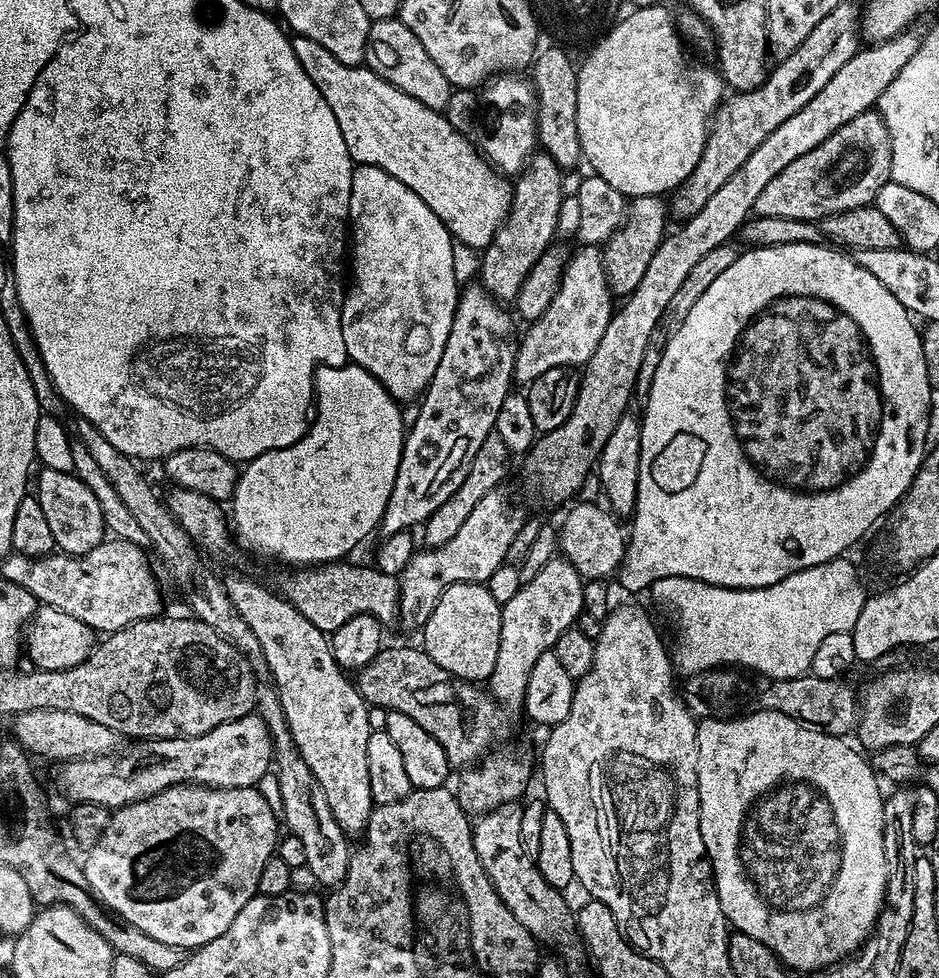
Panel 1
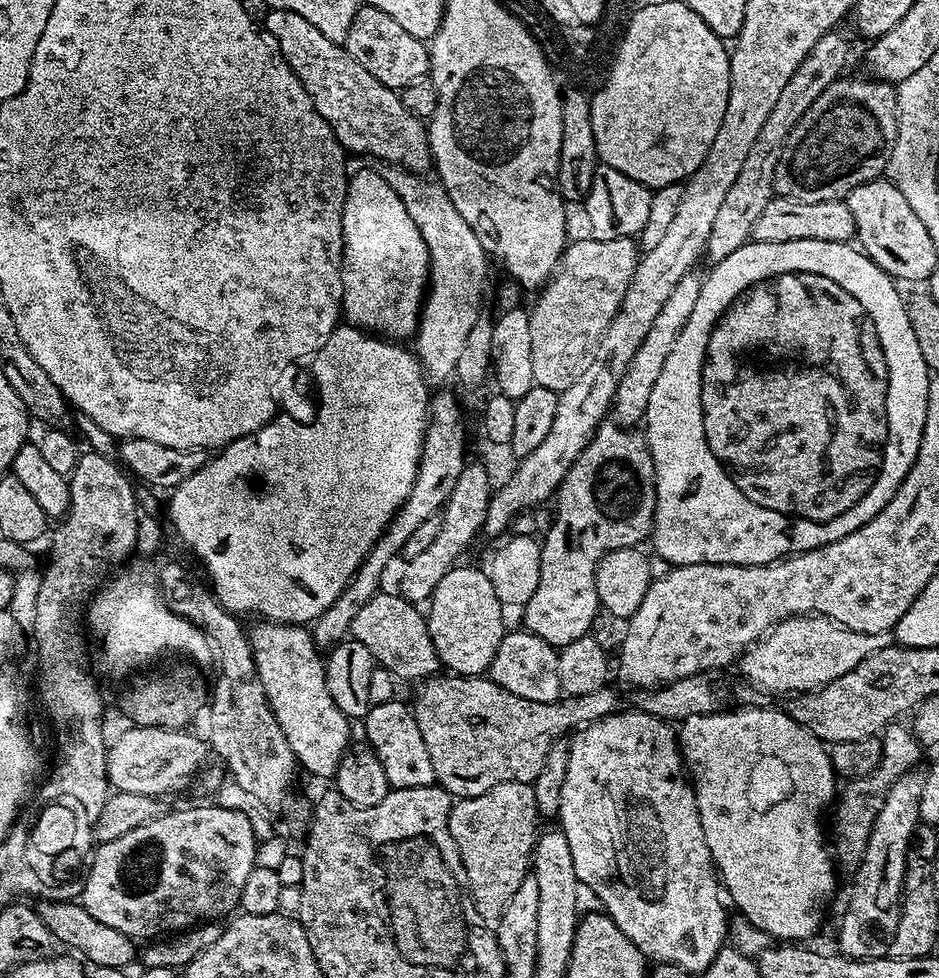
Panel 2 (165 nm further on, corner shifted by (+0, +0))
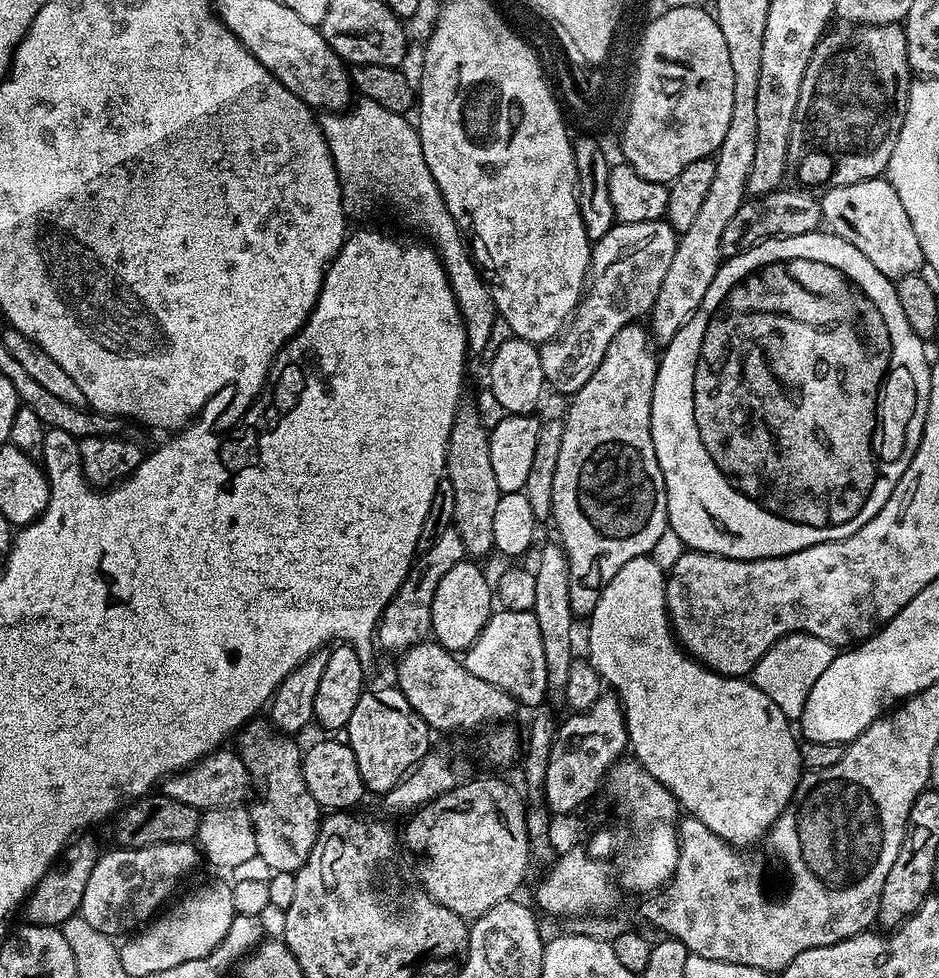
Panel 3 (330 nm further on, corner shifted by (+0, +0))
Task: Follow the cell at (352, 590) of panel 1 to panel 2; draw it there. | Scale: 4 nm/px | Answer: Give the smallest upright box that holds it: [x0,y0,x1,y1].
[351,590,441,682]

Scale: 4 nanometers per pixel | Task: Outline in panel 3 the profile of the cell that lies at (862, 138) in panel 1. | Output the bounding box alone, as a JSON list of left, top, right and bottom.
[788,23,910,190]

